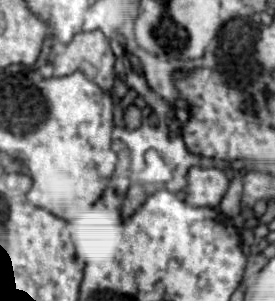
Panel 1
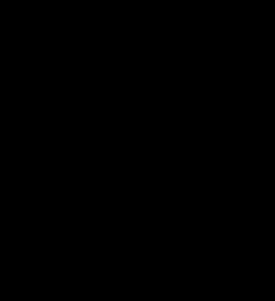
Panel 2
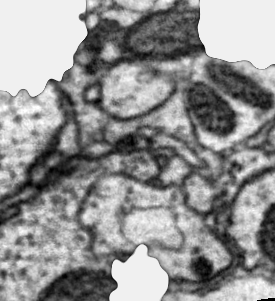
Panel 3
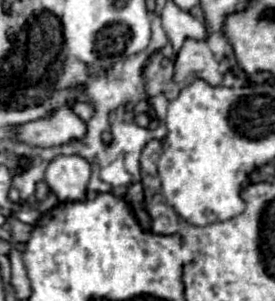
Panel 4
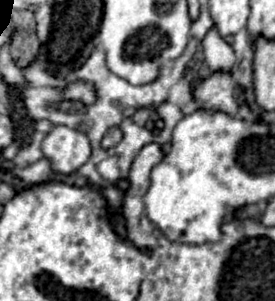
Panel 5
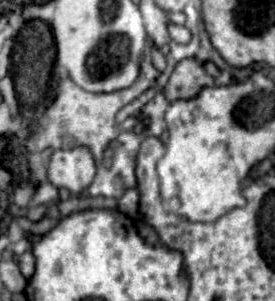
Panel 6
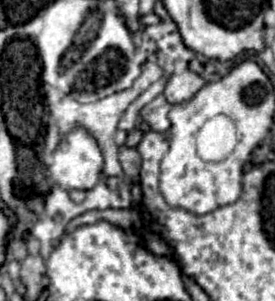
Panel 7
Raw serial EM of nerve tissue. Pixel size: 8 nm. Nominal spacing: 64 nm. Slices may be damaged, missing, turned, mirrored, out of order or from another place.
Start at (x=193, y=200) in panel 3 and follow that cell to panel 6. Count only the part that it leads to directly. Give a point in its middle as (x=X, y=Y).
(x=189, y=78)

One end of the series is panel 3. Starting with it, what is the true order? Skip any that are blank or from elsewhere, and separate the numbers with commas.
3, 7, 6, 5, 4, 1

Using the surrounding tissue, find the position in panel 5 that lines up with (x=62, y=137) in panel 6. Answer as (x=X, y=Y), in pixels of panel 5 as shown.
(x=72, y=110)

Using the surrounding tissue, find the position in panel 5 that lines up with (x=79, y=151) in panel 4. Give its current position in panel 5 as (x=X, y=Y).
(x=81, y=133)

